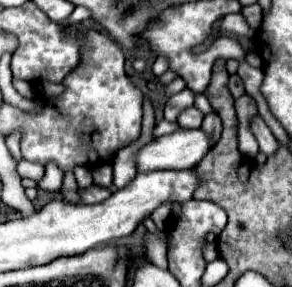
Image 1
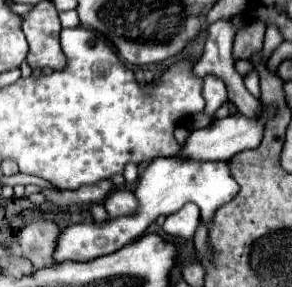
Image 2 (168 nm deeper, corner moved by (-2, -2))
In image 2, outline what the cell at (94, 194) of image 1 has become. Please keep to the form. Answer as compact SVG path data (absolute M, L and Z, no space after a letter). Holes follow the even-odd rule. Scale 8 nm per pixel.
M114 191L112 195L106 197L104 207L110 217L122 217L122 215L132 215L138 207L134 193L130 191Z

